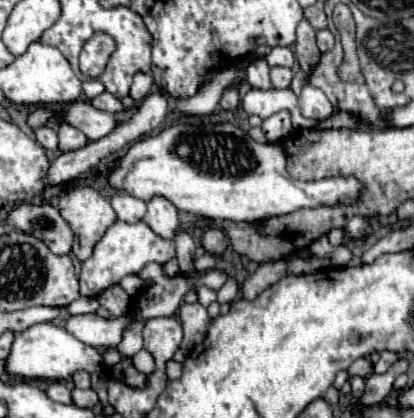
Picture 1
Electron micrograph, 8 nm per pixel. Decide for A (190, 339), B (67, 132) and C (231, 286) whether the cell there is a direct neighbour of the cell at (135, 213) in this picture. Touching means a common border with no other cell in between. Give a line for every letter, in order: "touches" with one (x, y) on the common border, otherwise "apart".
A: apart
B: apart
C: apart

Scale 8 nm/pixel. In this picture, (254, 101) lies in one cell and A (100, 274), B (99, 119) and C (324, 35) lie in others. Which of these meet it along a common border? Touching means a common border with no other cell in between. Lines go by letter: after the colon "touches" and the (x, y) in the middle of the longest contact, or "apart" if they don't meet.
A: apart
B: apart
C: apart

